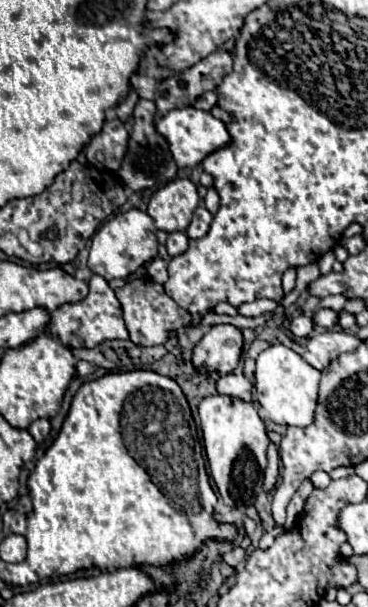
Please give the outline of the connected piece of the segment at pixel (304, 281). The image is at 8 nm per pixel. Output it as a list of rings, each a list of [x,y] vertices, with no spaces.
[[[311,263],[311,265],[305,265],[305,267],[297,267],[297,287],[291,292],[284,296],[282,305],[285,308],[289,308],[297,299],[301,293],[307,289],[309,283],[313,283],[317,277],[319,277],[319,267],[317,263]]]

